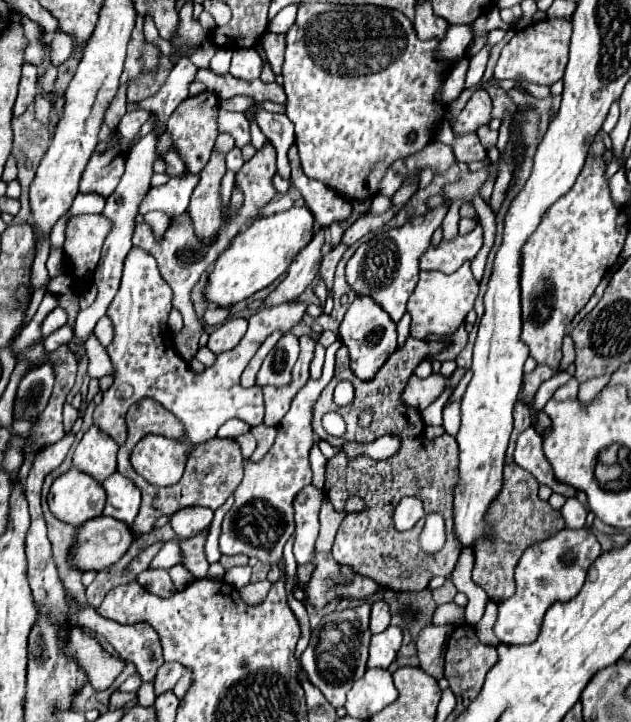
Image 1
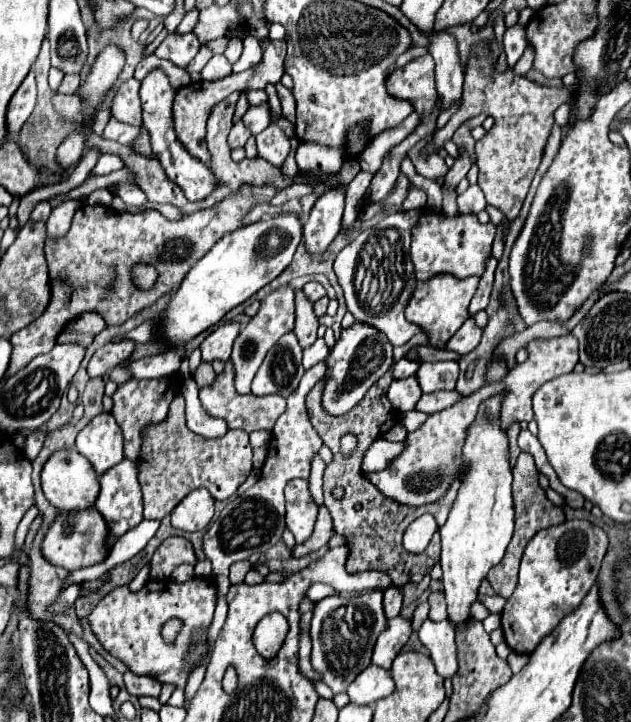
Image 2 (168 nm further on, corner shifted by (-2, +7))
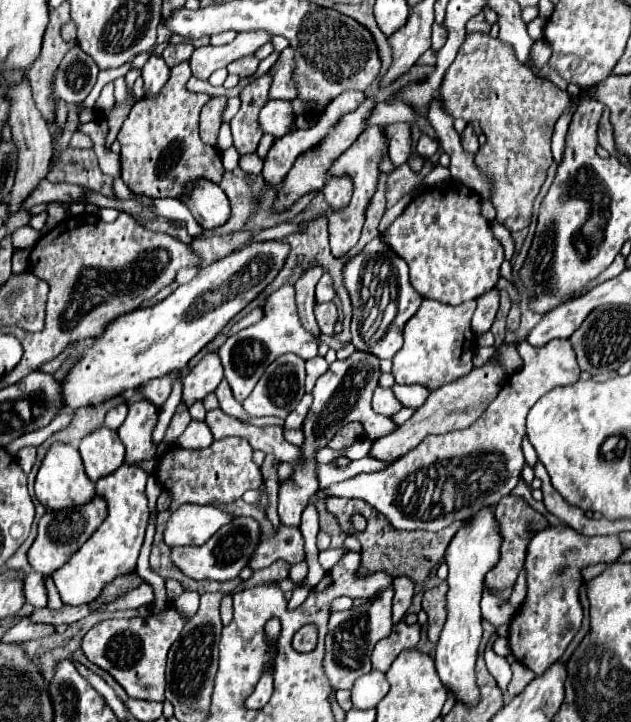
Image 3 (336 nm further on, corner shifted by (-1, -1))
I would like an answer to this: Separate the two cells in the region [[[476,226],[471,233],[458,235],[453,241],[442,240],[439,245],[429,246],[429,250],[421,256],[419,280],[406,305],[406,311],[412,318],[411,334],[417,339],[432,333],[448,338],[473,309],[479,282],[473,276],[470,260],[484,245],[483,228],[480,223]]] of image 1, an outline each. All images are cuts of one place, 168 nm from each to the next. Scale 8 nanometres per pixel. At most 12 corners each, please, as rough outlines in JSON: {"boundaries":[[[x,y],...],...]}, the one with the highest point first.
{"boundaries":[[[483,228],[429,246],[420,270],[454,273],[484,245]],[[467,260],[420,270],[406,305],[414,337],[448,338],[479,292]]]}

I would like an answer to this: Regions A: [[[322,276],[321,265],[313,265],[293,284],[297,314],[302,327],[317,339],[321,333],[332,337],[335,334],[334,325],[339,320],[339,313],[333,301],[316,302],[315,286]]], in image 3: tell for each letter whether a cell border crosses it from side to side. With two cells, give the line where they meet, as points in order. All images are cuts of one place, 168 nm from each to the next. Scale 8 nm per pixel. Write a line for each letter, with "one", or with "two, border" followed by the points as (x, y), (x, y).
A: two, border (317, 303), (314, 306), (313, 314), (321, 332)

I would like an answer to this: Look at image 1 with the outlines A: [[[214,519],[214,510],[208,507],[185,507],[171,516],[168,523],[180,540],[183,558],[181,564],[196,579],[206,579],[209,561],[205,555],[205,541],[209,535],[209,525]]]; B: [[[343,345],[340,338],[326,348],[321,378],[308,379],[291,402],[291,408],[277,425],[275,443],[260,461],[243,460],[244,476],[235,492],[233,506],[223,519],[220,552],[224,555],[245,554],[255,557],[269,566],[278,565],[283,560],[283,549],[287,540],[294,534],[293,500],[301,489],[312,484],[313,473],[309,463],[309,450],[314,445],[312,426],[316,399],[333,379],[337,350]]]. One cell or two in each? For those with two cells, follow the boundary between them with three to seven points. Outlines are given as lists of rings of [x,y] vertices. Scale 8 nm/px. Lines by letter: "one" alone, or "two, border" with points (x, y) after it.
A: two, border (208, 528), (205, 527), (192, 537), (180, 540)
B: one

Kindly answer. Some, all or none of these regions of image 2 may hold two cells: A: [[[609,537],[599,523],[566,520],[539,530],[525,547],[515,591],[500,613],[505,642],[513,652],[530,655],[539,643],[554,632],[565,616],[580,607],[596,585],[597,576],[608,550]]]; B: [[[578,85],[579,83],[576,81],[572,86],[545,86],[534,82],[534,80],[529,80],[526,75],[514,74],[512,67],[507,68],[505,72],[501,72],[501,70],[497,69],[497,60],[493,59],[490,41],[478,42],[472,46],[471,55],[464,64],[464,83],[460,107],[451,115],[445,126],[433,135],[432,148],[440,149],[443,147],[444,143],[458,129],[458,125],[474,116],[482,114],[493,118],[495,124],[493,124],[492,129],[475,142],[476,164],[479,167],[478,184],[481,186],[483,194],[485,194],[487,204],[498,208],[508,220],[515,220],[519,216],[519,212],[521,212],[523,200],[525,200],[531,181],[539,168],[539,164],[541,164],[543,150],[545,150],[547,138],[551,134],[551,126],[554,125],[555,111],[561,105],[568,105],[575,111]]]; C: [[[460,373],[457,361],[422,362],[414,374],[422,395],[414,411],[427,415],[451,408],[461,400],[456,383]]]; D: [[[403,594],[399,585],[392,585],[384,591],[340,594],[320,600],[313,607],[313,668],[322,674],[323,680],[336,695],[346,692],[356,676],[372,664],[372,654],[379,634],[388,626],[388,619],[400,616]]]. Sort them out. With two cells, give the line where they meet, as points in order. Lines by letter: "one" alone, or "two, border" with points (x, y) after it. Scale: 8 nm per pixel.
A: one
B: one
C: two, border (455, 389), (439, 389), (422, 393)
D: two, border (384, 591), (382, 606), (387, 619)

